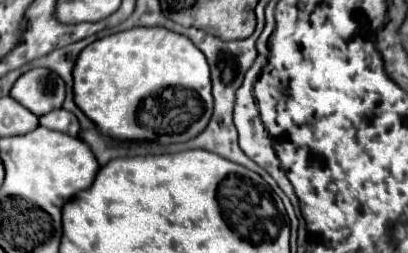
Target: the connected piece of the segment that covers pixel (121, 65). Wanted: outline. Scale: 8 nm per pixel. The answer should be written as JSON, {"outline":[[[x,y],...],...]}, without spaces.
{"outline":[[[136,27],[94,41],[80,51],[72,75],[74,103],[96,123],[102,135],[112,139],[156,141],[160,145],[186,143],[200,135],[212,117],[214,99],[210,93],[210,69],[204,53],[188,37],[162,27]]]}

